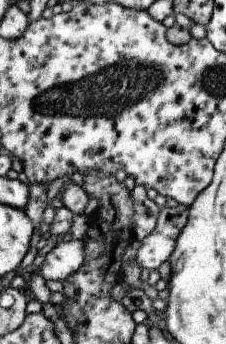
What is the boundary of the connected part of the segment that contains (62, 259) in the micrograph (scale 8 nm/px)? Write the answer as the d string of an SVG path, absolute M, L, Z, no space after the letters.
M59 238L52 249L44 255L39 274L45 281L63 281L75 273L85 254L85 245L81 240Z

